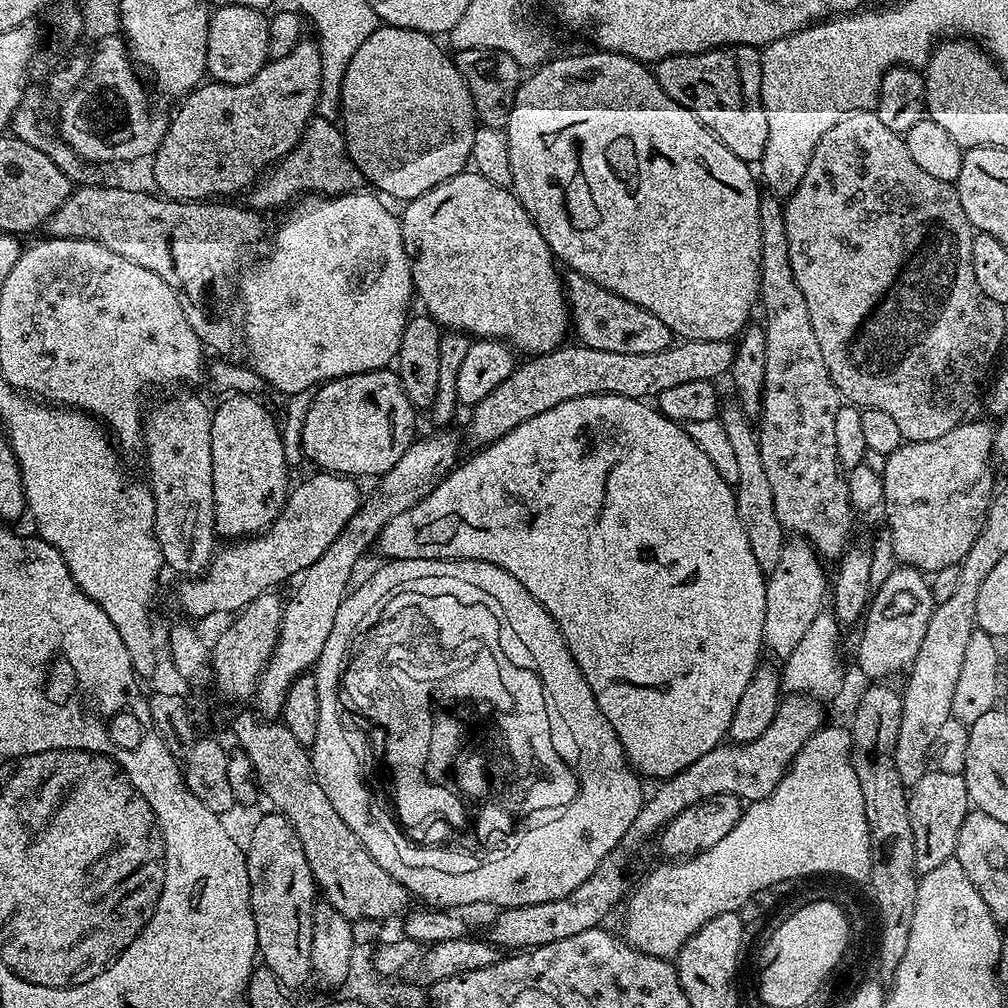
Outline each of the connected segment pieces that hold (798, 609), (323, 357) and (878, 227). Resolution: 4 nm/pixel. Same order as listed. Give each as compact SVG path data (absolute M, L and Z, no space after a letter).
M803 538L785 539L782 546L782 558L778 558L778 566L774 566L772 572L766 576L766 622L762 622L762 638L764 639L764 648L772 651L780 662L783 662L794 653L794 648L801 637L805 636L805 631L809 625L813 624L814 618L825 611L826 601L830 596L830 576L824 573L825 565L817 556L811 544Z
M357 190L346 192L342 196L317 196L305 194L295 201L283 213L284 221L276 228L276 237L272 240L272 253L256 268L256 276L252 276L244 285L239 285L238 300L244 303L244 332L242 328L242 348L248 351L247 363L251 371L257 372L269 389L285 392L288 396L296 396L299 392L315 389L327 380L337 380L359 372L373 372L379 368L388 368L400 352L400 343L404 328L408 325L410 311L408 303L414 300L412 287L412 261L408 251L404 249L404 239L400 229L400 217L391 212L385 201L375 191Z
M875 110L847 112L842 119L834 122L834 126L830 126L830 130L826 130L826 134L822 134L822 138L818 138L818 146L814 146L814 154L810 154L806 174L802 174L802 182L798 182L798 186L792 191L792 195L783 201L783 205L786 243L790 246L790 270L794 270L794 282L798 282L802 298L806 298L806 310L810 310L810 326L814 326L814 338L818 338L822 358L826 358L828 376L841 397L861 410L873 408L890 414L901 437L908 442L930 442L934 438L942 438L942 434L950 434L950 430L965 423L967 416L964 415L975 406L979 396L981 399L982 389L993 371L992 363L1004 344L1006 308L997 300L986 296L978 286L978 278L974 278L974 229L970 218L966 218L966 210L962 210L962 202L956 193L955 184L942 182L942 178L934 178L926 174L926 170L920 169L914 163L914 158L910 158L910 150L906 150L903 135L889 130L878 119Z

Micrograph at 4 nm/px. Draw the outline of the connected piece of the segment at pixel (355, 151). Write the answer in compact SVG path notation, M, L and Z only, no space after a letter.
M377 26L374 34L358 46L350 66L339 77L339 119L350 158L377 193L393 196L399 202L418 198L426 190L454 178L469 167L472 158L478 121L468 84L456 69L455 59L432 40L435 39L427 32Z

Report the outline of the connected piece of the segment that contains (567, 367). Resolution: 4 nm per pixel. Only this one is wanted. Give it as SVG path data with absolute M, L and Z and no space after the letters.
M681 339L666 350L658 350L658 354L614 354L614 350L594 350L579 342L568 342L552 352L529 355L525 364L517 363L506 382L498 382L486 398L471 405L472 413L462 436L467 447L469 444L472 450L479 450L510 434L526 418L534 418L534 414L542 414L542 410L550 410L570 398L614 394L647 401L682 382L716 382L719 376L731 373L735 353L732 340Z

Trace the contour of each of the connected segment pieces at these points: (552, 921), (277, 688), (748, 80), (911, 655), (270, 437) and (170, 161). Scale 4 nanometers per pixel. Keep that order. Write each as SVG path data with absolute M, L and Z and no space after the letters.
M785 695L770 726L766 726L766 731L754 738L754 742L721 742L714 750L710 750L710 754L702 754L698 762L690 762L686 770L657 783L656 793L653 796L651 793L640 805L639 814L634 818L634 822L630 822L626 834L622 834L619 846L606 854L602 862L598 862L594 874L590 874L590 878L586 878L586 882L582 882L578 890L557 900L497 911L496 921L489 926L486 933L487 941L500 950L531 950L541 948L543 944L558 942L562 938L574 938L574 934L582 934L582 930L601 927L605 923L604 919L611 914L612 907L624 895L629 895L628 867L636 856L636 848L642 847L651 836L653 839L660 829L678 818L682 810L706 798L730 794L739 796L744 802L755 802L775 792L778 782L782 782L788 772L788 765L806 745L807 740L825 723L824 712L820 706L822 704L819 699L807 695Z
M436 430L433 436L421 435L413 440L406 450L406 454L402 454L402 458L398 458L398 462L394 462L391 470L375 481L376 489L369 496L367 493L363 497L360 508L354 514L354 518L350 518L350 522L346 522L342 534L338 534L338 538L334 538L334 542L330 542L330 546L326 546L326 554L322 554L322 558L318 558L318 562L314 562L314 566L310 566L305 572L300 573L295 581L297 584L296 589L292 592L292 597L283 601L284 613L280 623L278 642L274 646L272 657L269 658L267 666L262 670L256 683L254 697L256 705L254 708L259 715L265 718L279 717L284 711L286 690L290 690L294 678L305 675L315 665L317 658L322 654L322 646L326 646L326 638L330 638L330 630L334 630L334 618L338 618L338 606L342 605L345 596L350 591L350 585L353 583L352 571L355 570L356 563L363 558L364 550L368 546L370 548L376 537L380 535L382 526L386 526L386 522L390 522L390 518L398 518L398 514L402 514L402 510L410 510L410 506L414 506L419 500L426 498L426 494L430 494L436 489L437 484L456 467L458 463L456 455L460 452L460 444L462 448L462 440L457 433L456 437L454 433L448 431L452 430Z
M745 44L712 48L689 56L667 56L654 64L662 90L686 110L694 113L725 146L745 162L758 162L764 153L768 127L762 106L762 52Z
M896 566L881 584L879 581L862 617L864 629L860 632L860 645L856 648L856 664L861 674L869 676L869 681L884 682L895 672L903 673L911 668L914 658L918 658L918 646L922 646L926 626L930 626L933 607L929 577L919 568Z
M228 394L223 397L220 405L215 405L212 414L212 429L210 430L210 454L214 466L214 510L216 511L216 530L224 538L247 538L255 536L264 531L277 520L280 512L284 509L284 502L288 498L290 483L288 484L288 456L284 453L284 440L280 437L280 428L276 420L259 404L256 396L245 396L243 394Z
M301 38L286 58L269 59L262 71L244 84L204 82L193 88L179 101L180 109L176 117L169 119L166 134L153 155L157 191L167 199L200 202L249 189L264 169L285 156L300 140L315 113L324 75L319 43Z

